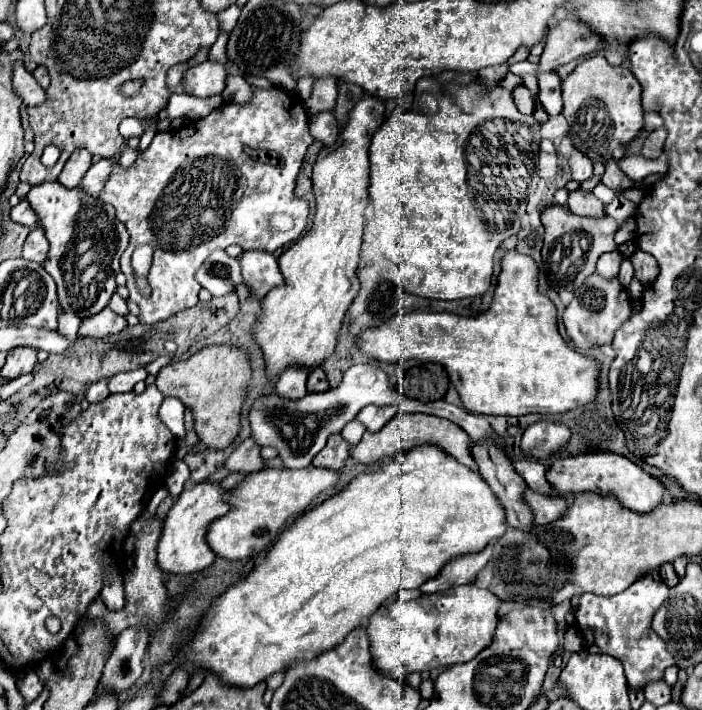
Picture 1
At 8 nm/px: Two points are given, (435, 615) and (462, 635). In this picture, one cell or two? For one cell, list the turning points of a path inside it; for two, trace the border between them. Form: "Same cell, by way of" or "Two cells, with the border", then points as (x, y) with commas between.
Same cell, by way of (449, 625)

